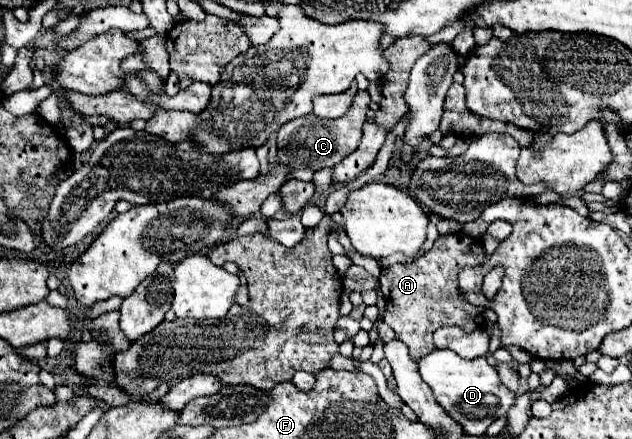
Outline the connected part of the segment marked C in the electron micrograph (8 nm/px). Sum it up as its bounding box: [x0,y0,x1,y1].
[277,91,371,171]

